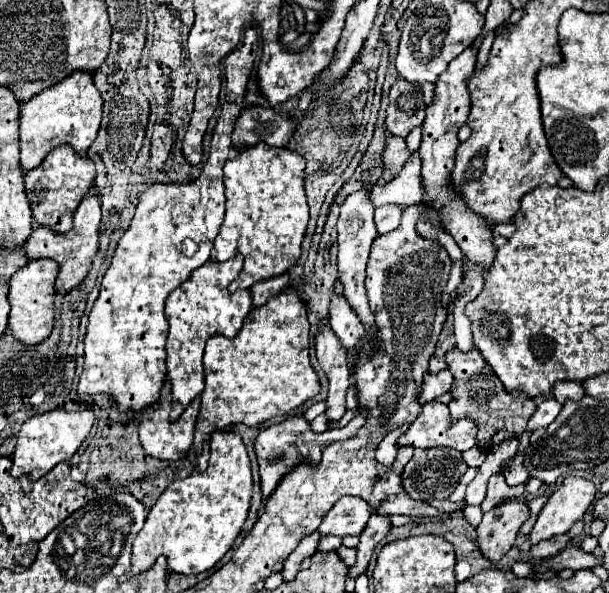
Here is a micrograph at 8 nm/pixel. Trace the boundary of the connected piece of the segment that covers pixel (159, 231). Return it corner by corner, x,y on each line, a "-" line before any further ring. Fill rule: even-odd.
245,30
243,44
225,60
225,104
217,120
209,160
201,176
191,184
153,184
149,186
137,206
131,226
121,236
111,266
103,276
101,294
89,314
85,336
85,366
79,376
79,394
107,394
113,398
121,412
139,414
159,400
167,376
165,340
169,324
165,320
165,300
181,286
193,270
211,258
215,236
225,216
225,186
223,164
231,156
231,134
239,112
247,80
251,76
257,54
257,32
-
185,238
197,242
197,252
185,256
181,244

